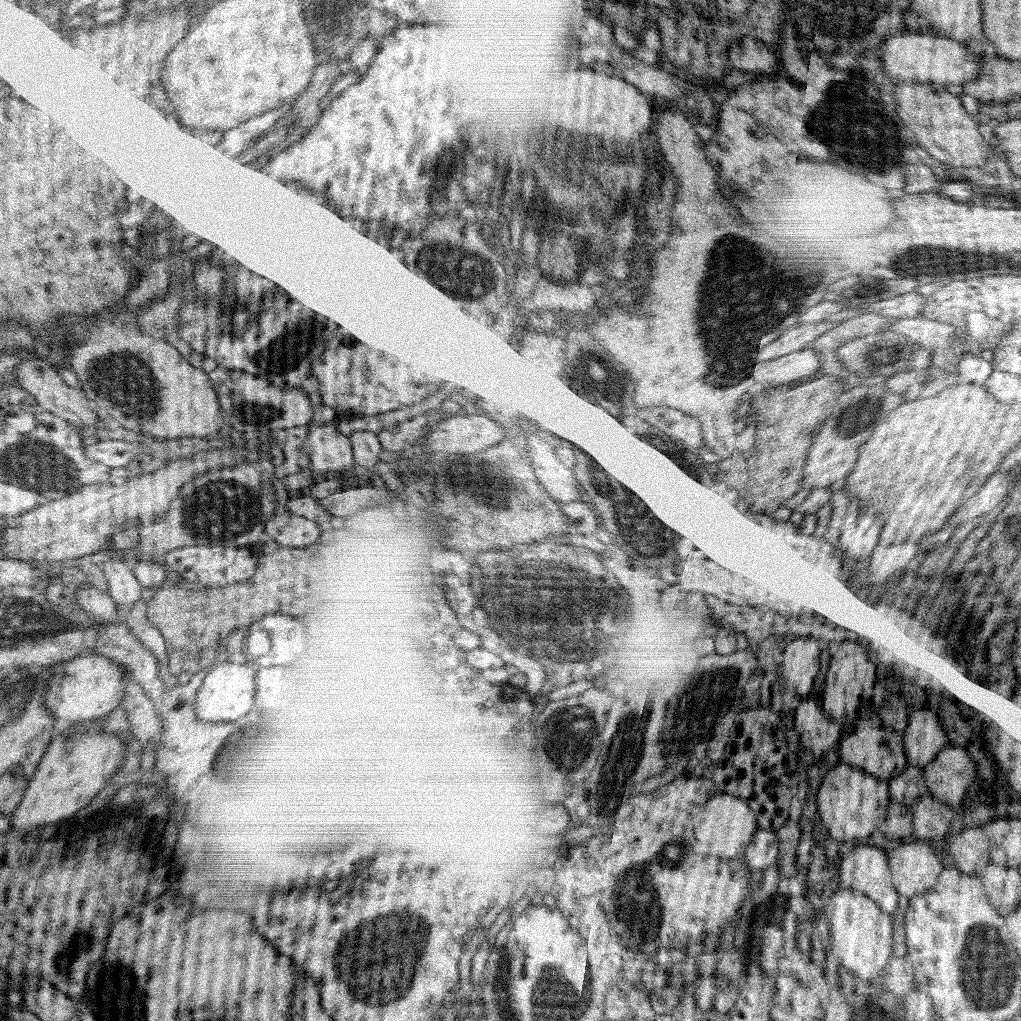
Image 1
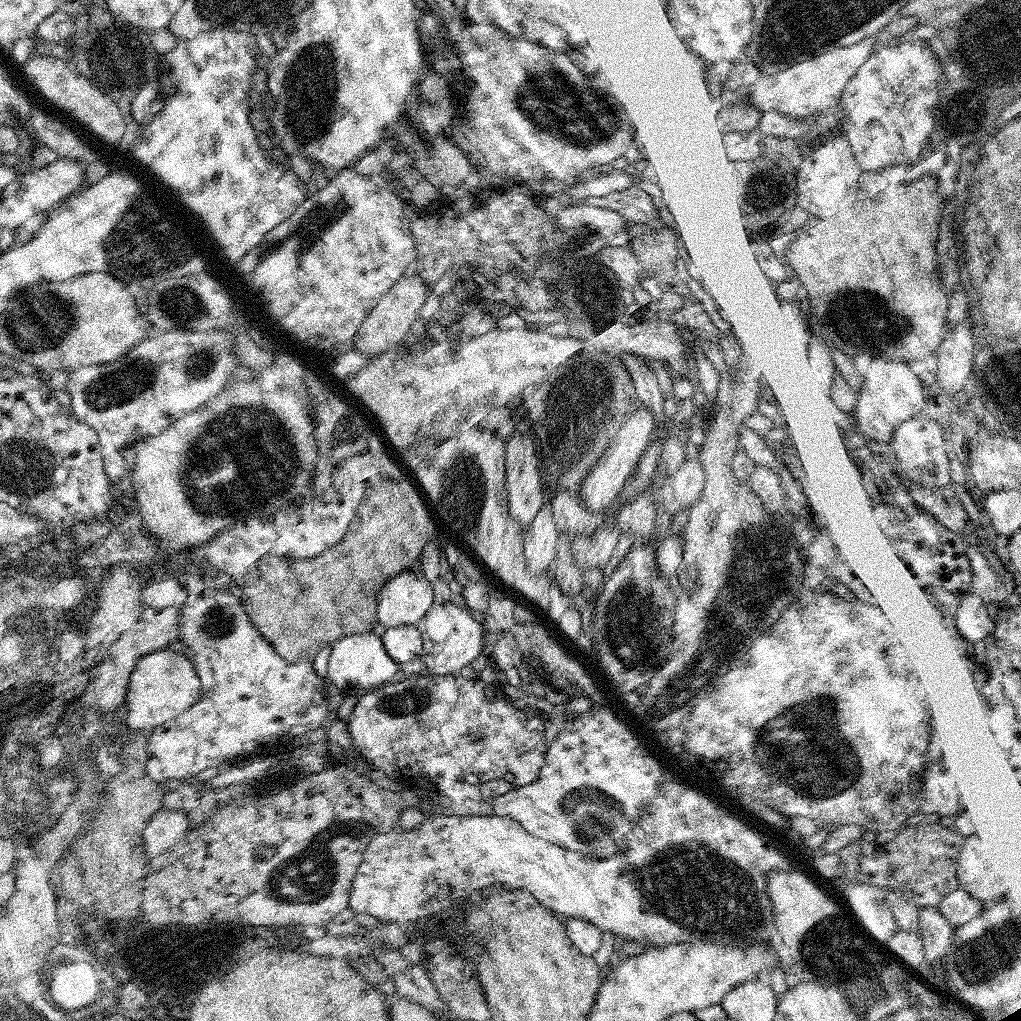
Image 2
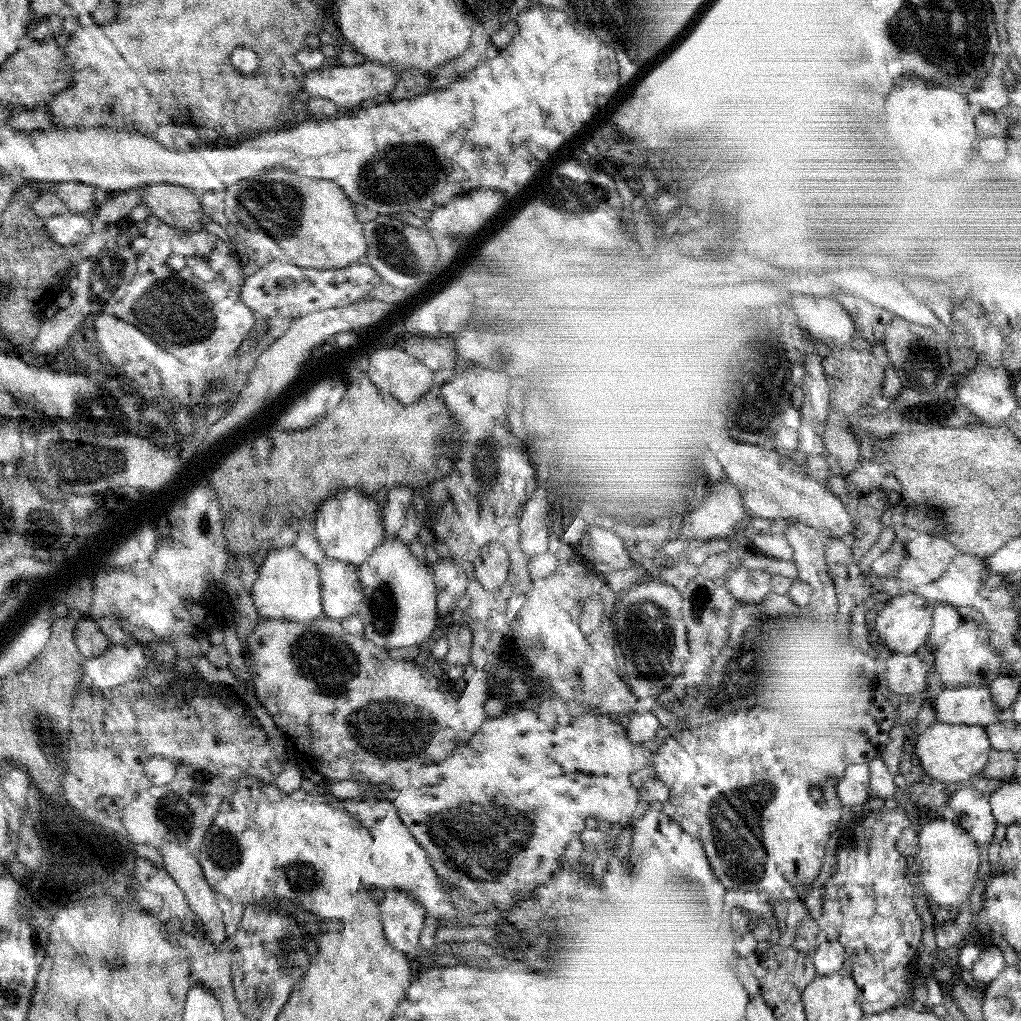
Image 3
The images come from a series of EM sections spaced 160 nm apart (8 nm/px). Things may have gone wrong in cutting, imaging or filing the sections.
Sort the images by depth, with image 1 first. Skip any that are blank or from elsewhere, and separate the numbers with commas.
1, 3, 2

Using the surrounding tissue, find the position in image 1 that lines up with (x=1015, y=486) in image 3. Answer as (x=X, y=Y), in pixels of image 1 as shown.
(x=966, y=453)

